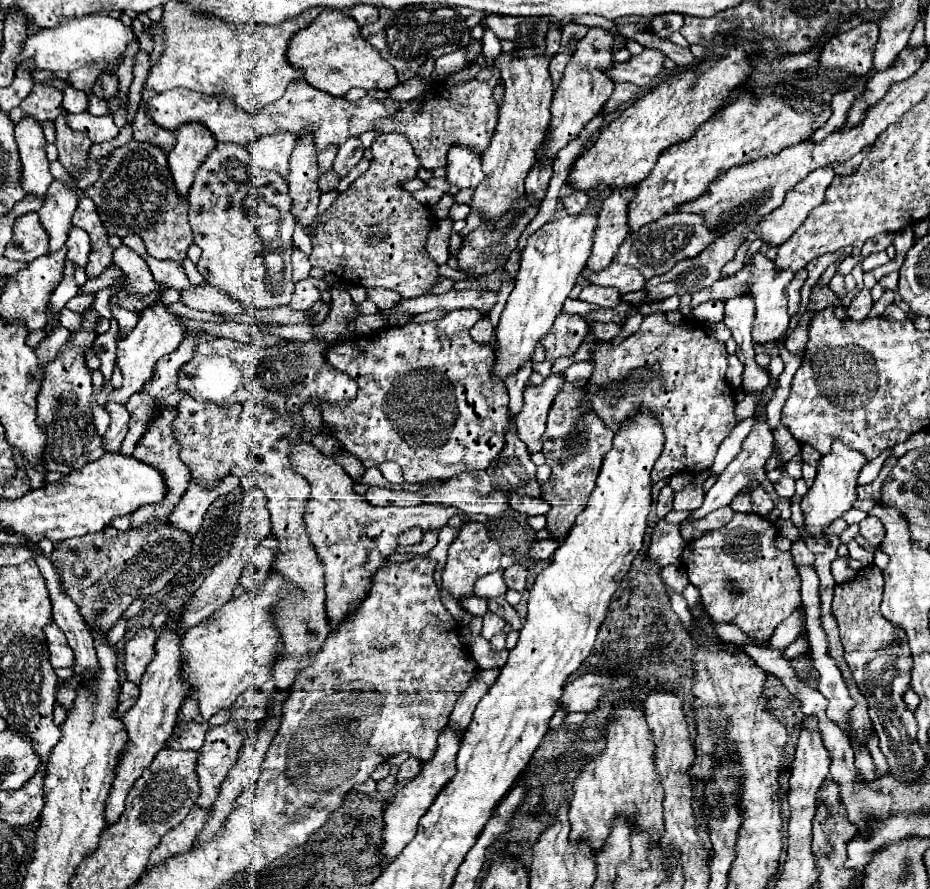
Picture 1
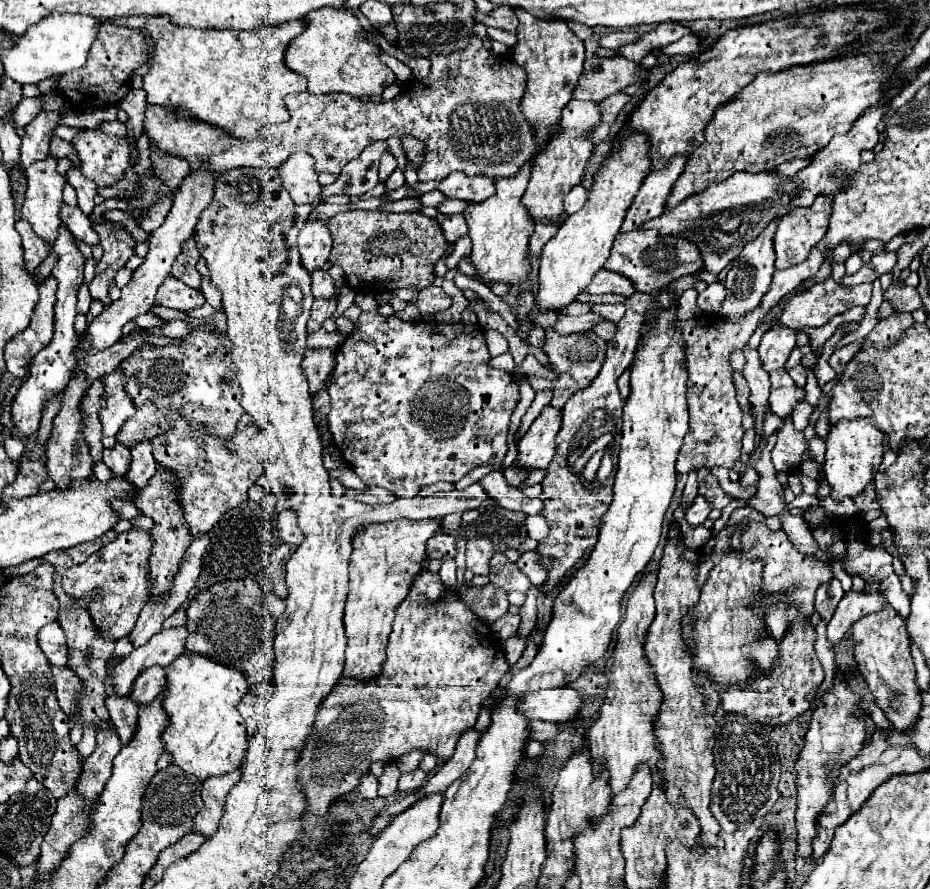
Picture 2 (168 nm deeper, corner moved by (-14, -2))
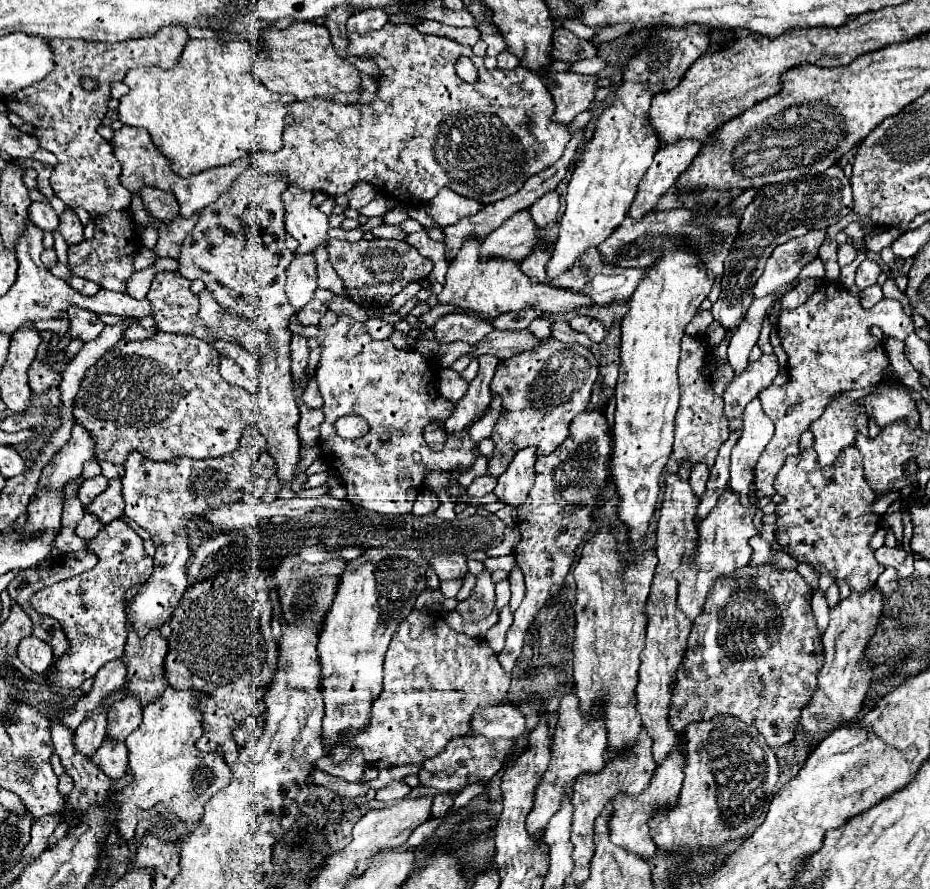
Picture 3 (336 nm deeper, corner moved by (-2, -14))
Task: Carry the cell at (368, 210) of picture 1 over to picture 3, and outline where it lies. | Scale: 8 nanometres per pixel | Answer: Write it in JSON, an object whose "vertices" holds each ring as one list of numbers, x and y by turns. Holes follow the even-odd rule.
{"vertices":[[328,240,326,250,336,274,344,280,348,298,364,308,384,308,394,294,398,294,408,282,424,280,432,272,430,258,424,258,414,246,398,240]]}

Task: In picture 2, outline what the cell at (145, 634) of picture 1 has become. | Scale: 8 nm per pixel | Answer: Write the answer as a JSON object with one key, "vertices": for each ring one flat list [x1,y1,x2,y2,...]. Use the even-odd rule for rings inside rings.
{"vertices":[[154,666,154,670,146,670,146,674,142,674,142,678,138,678,138,682,134,682,134,690,130,692,130,698,138,706,148,706,156,700,158,694,162,694,164,688,166,688,164,668]]}

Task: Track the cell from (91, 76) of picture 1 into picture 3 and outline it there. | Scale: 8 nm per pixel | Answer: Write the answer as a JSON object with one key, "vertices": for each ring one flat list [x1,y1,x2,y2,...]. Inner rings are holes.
{"vertices":[[218,38,188,40,178,64,170,70,158,66,142,66,128,70,124,84,130,86,130,94,120,98,120,122,126,126,142,126,150,132,154,146,172,162,172,170,180,176,204,172,208,168,226,166,236,158,244,158,258,150,278,150,282,146,284,112,282,104,294,102,292,94,276,94,266,90,254,78,252,64,256,54,256,42,234,40,220,42]]}

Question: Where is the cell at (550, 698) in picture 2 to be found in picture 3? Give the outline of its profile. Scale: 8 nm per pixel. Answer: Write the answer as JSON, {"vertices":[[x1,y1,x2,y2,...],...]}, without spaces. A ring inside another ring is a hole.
{"vertices":[[502,702,476,710,470,726,474,734,486,738,518,738,526,732,526,716,514,702]]}

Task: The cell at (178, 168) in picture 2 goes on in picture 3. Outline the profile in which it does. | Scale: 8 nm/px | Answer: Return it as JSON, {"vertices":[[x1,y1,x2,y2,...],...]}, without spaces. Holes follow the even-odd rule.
{"vertices":[[146,186,146,190,142,190,140,196,146,210,162,222,172,220,178,214,178,202,174,202,174,194,166,194,166,190]]}

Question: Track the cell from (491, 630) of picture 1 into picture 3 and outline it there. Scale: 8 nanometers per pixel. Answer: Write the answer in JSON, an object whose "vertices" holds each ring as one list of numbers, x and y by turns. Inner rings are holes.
{"vertices":[[504,608,504,610,500,612,498,624,492,626,492,628,488,630,488,634,486,634,486,642,488,642,488,646,490,646,496,654,498,654,498,652,502,650,502,646,504,646,504,638,506,638,506,632,508,632,510,624,512,624,512,614,508,612,508,608]]}

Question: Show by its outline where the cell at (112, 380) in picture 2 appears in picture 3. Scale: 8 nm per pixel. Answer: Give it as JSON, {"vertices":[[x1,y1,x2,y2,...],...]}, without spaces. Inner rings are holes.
{"vertices":[[74,422,72,438,56,452,52,462,42,470,38,490,64,488,70,480,82,474,82,466,88,460,94,460,94,438,90,438,84,426,78,426]]}

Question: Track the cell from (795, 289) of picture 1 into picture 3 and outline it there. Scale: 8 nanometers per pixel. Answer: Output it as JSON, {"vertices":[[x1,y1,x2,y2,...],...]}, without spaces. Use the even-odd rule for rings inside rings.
{"vertices":[[824,284,816,294,812,294,810,296,810,300,808,302,804,302,802,306,798,306,796,310,782,310,780,312,780,318,778,318,778,336,780,336,780,340,782,340,782,346,784,346,784,350,786,350,786,354,788,354,788,376,790,376,790,384,786,384,786,386,775,386,771,385,766,388,766,390,762,390,758,396,760,396,760,402,762,402,762,408,764,408,764,412,766,412,766,416,774,422,774,426,776,426,776,432,774,432,774,438,770,440,770,444,766,446,766,450,762,452,762,456,760,456,760,460,758,460,758,464,756,464,756,496,758,498,764,498,764,496,774,496,776,494,776,488,774,488,774,478,776,478,776,474,778,474,778,470,782,468,782,464,784,464,784,460,788,458,788,456,798,456,800,454,800,450,798,450,798,440,800,440,800,436,802,436,802,432,804,430,808,430,810,428,810,424,818,418,818,416,822,416,822,412,824,412,824,408,828,406,828,398,834,394,834,392,838,392,838,390,848,390,848,388,868,388,870,384,874,384,874,382,880,382,886,374,888,374,888,368,890,368,890,360,888,360,888,354,876,354,876,348,872,348,872,344,874,344,874,336,870,336,870,326,874,326,874,324,880,324,882,320,910,320,910,324,912,324,912,318,904,312,904,306,898,302,898,300,890,300,890,298,882,298,876,306,872,306,872,308,864,308,862,304,860,304,860,300,856,298,856,296,852,296,848,290,844,290,842,286,834,286,834,284],[828,290,836,290,836,296,834,294,828,294],[820,294,820,302,818,302,818,308,816,308,816,296]]}

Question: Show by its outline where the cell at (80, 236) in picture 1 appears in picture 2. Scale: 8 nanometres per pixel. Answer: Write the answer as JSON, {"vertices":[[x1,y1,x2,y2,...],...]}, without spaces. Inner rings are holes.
{"vertices":[[64,204,60,208,60,218,64,222,64,226,80,240,84,240,86,244,98,244,98,234,94,232,94,228,90,226,90,220,86,214,82,214,82,210,78,210,78,206,68,206]]}

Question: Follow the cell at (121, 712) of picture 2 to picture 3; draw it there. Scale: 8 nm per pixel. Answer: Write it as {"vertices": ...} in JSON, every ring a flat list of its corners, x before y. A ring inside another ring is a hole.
{"vertices":[[108,738,94,752,92,758,112,780,118,780,128,770,128,750,124,742,110,742]]}

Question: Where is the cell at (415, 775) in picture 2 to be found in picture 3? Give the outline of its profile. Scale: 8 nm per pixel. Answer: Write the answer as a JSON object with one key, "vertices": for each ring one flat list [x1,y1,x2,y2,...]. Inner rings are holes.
{"vertices":[[390,782,388,786,376,792,376,800,396,802,396,800,404,800,408,794,410,794,410,786,406,782]]}

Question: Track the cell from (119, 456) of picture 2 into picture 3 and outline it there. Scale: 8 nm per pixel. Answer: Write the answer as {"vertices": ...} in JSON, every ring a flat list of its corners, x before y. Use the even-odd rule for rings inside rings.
{"vertices":[[98,474,94,478,88,478,82,486,80,486,80,492,78,492,78,498,82,500,84,506,88,506,92,502,92,498,96,498,98,494,102,494,102,490,106,490,108,486,108,478]]}

